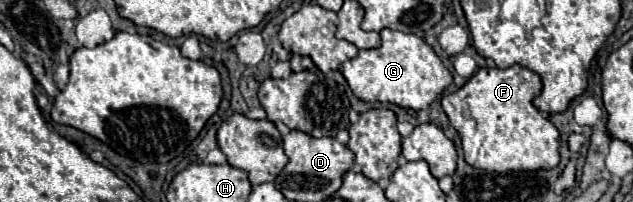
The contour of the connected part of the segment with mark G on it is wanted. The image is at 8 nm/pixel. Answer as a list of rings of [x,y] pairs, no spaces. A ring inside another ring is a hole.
[[[380,30],[382,44],[372,50],[360,50],[356,58],[342,64],[342,74],[352,92],[364,102],[390,102],[402,108],[428,108],[452,82],[450,70],[434,54],[434,50],[416,34]]]

